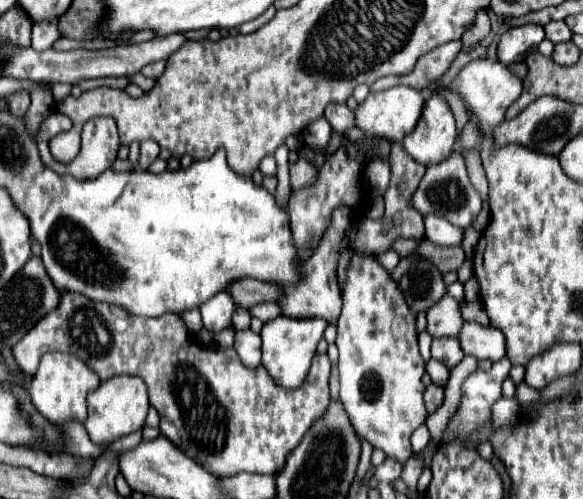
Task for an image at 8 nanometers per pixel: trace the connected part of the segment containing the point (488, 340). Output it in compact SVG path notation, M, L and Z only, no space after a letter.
M465 322L459 334L459 342L465 354L473 354L479 360L487 358L497 362L505 356L505 336L493 326L483 328L475 322Z

